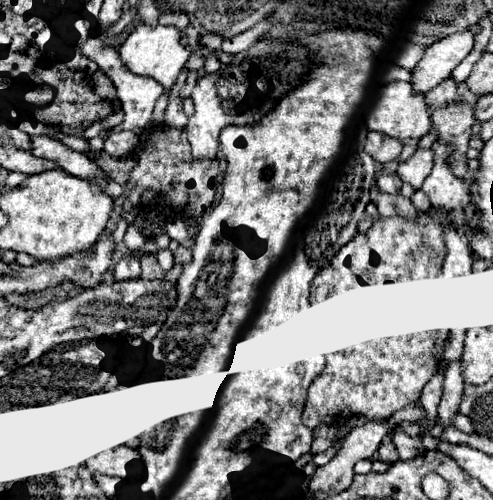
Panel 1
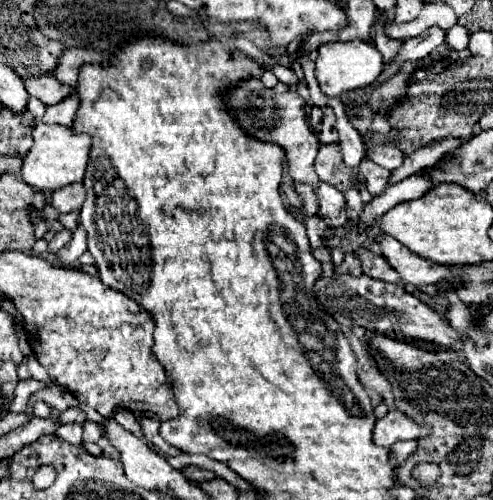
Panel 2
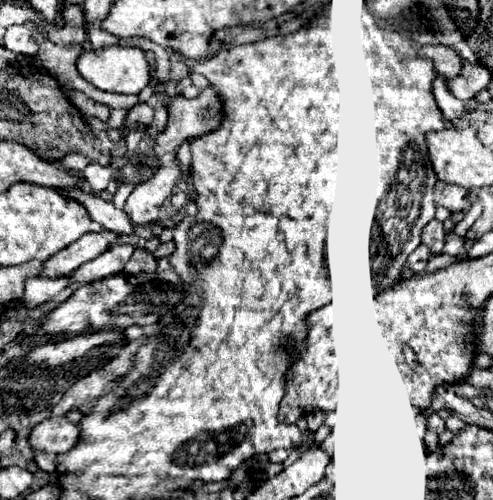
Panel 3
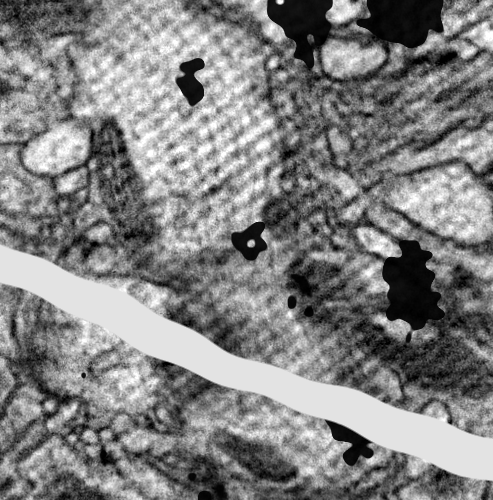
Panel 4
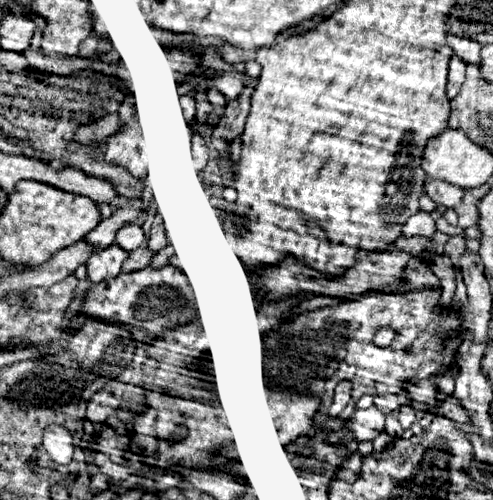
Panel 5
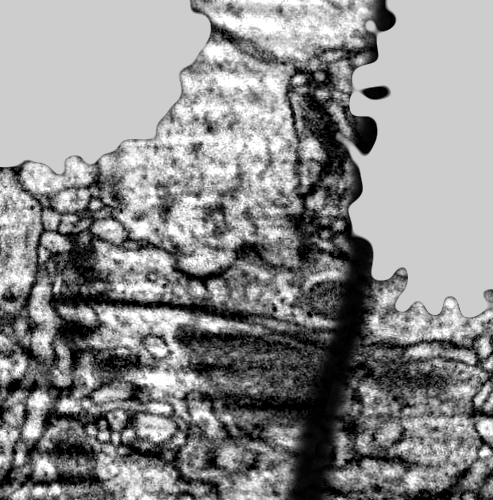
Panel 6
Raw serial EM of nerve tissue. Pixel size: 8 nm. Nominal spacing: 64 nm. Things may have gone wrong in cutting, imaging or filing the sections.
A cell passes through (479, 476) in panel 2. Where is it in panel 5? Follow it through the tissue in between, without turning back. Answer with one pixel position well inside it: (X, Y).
(23, 399)

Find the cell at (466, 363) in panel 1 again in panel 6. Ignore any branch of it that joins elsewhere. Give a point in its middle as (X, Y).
(15, 216)

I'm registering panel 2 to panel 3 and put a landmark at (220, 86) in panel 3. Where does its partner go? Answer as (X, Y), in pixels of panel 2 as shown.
(249, 84)

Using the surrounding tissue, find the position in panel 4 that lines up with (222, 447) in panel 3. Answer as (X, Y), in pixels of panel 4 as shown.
(244, 456)

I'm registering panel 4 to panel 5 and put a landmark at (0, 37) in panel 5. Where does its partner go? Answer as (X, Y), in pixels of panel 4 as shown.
(478, 24)

